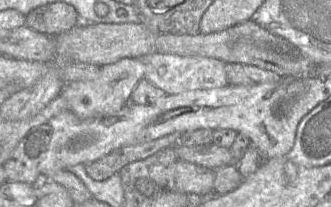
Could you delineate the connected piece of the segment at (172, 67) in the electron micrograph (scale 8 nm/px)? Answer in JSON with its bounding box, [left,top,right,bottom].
[142,51,228,94]

